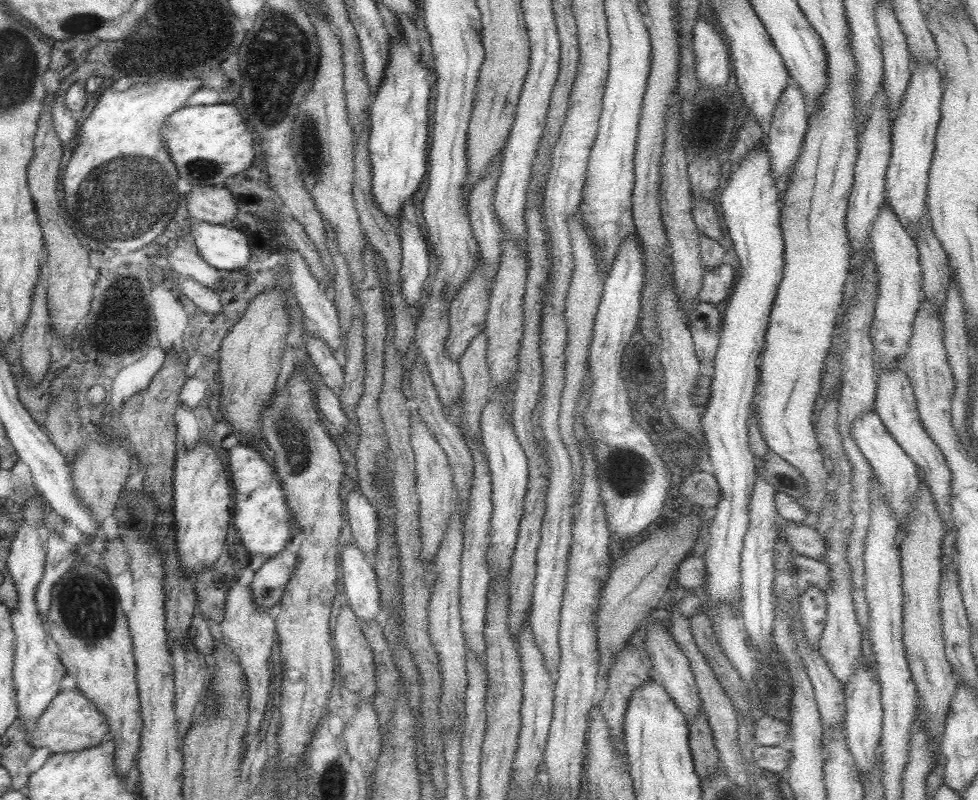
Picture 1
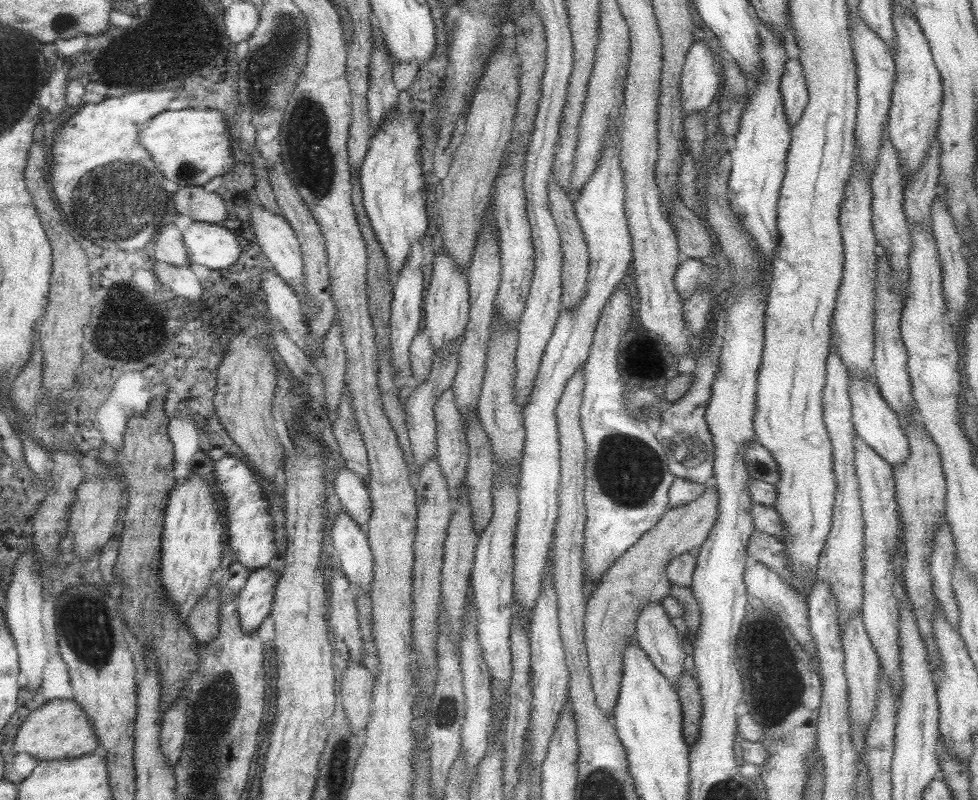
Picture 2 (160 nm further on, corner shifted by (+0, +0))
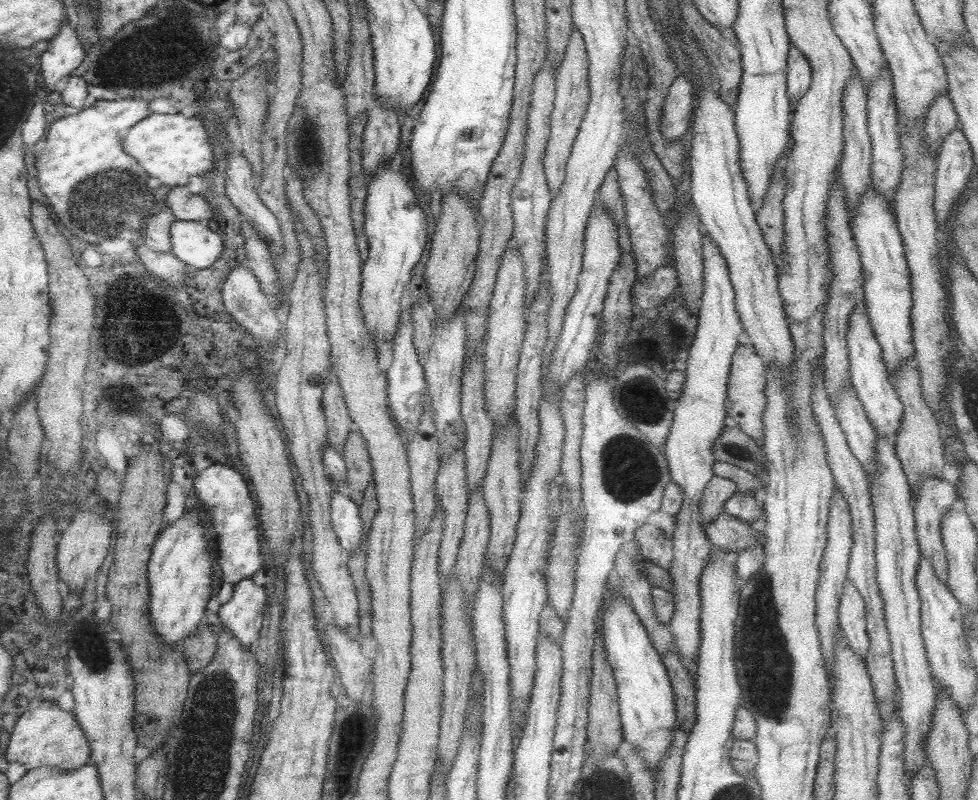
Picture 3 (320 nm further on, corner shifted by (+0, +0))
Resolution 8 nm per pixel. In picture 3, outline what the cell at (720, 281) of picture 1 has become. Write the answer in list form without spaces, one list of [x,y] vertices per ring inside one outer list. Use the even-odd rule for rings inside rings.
[[[669,262],[665,267],[659,267],[647,273],[647,276],[634,281],[630,290],[631,301],[636,308],[647,310],[656,308],[662,302],[670,299],[676,286],[674,266]]]

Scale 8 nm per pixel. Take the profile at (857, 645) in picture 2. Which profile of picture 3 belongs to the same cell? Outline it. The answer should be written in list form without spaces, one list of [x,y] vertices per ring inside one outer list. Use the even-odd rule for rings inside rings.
[[[844,580],[839,596],[836,624],[850,649],[864,660],[868,647],[868,636],[864,623],[864,603],[851,585],[850,580]]]

